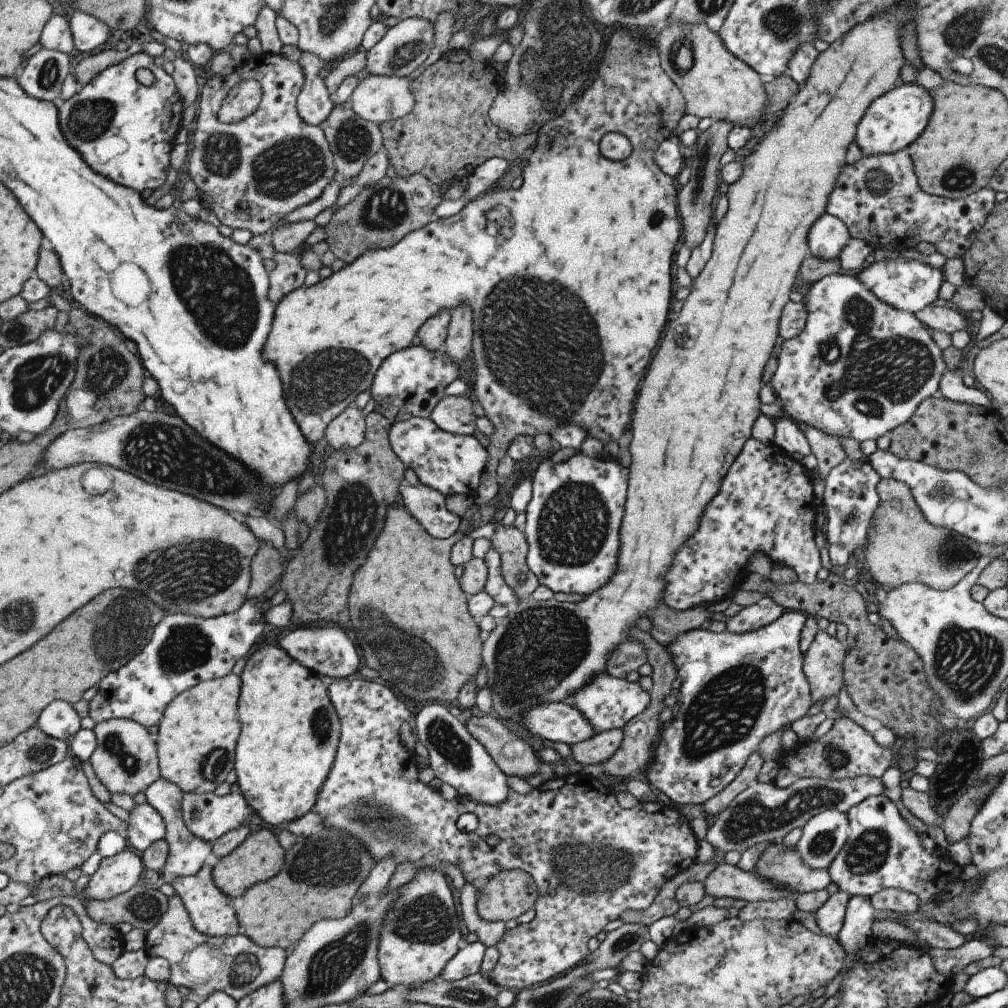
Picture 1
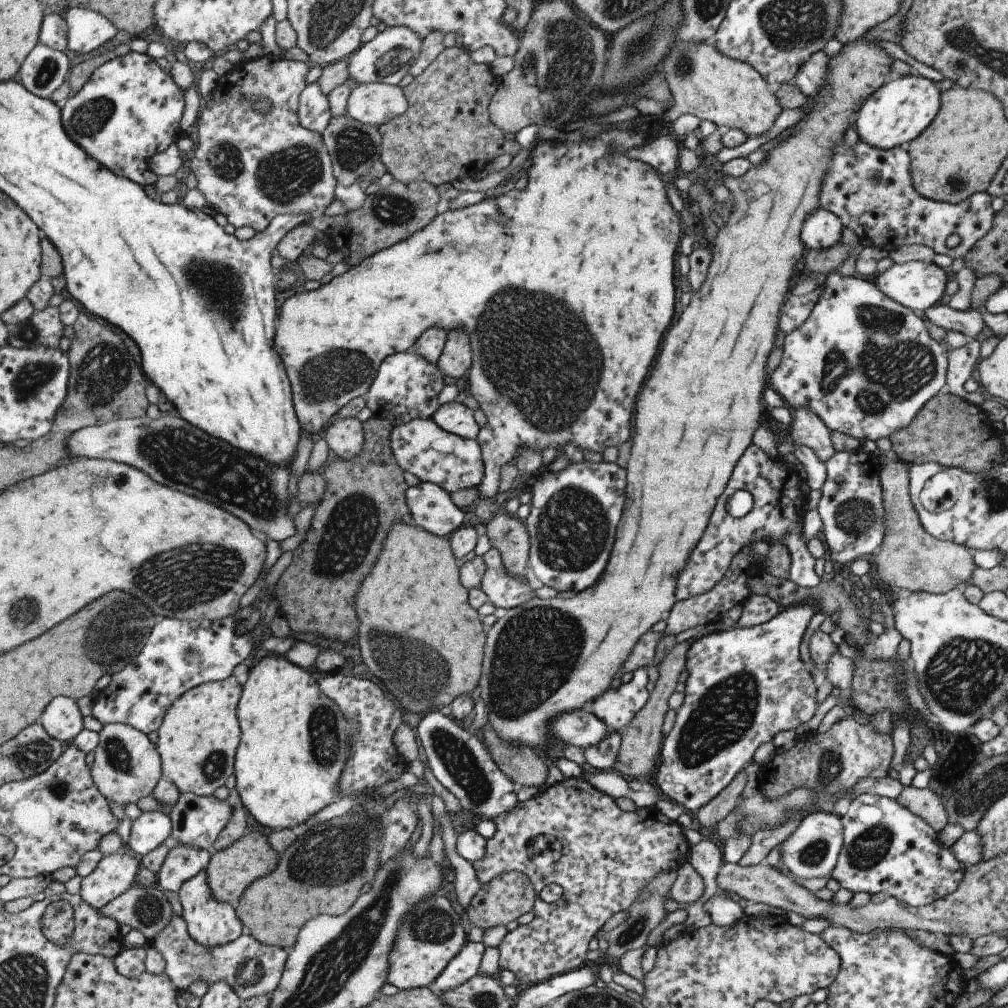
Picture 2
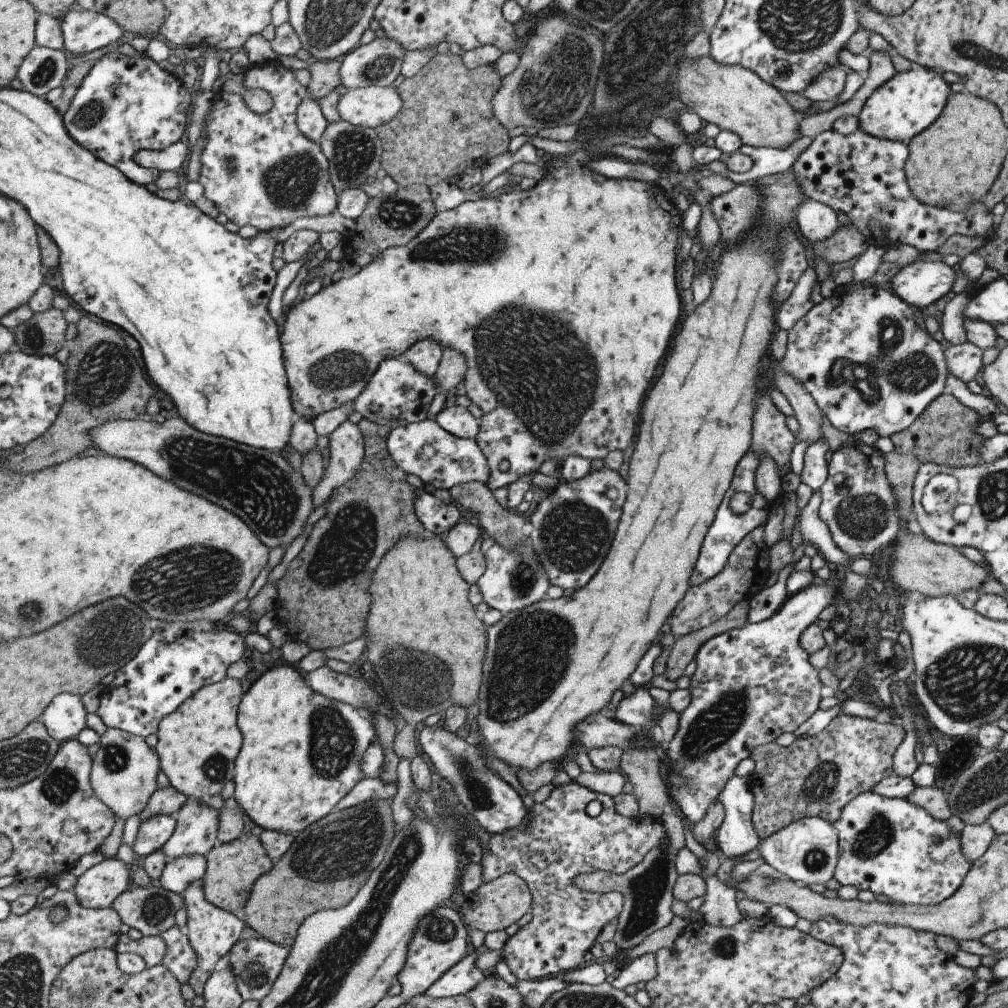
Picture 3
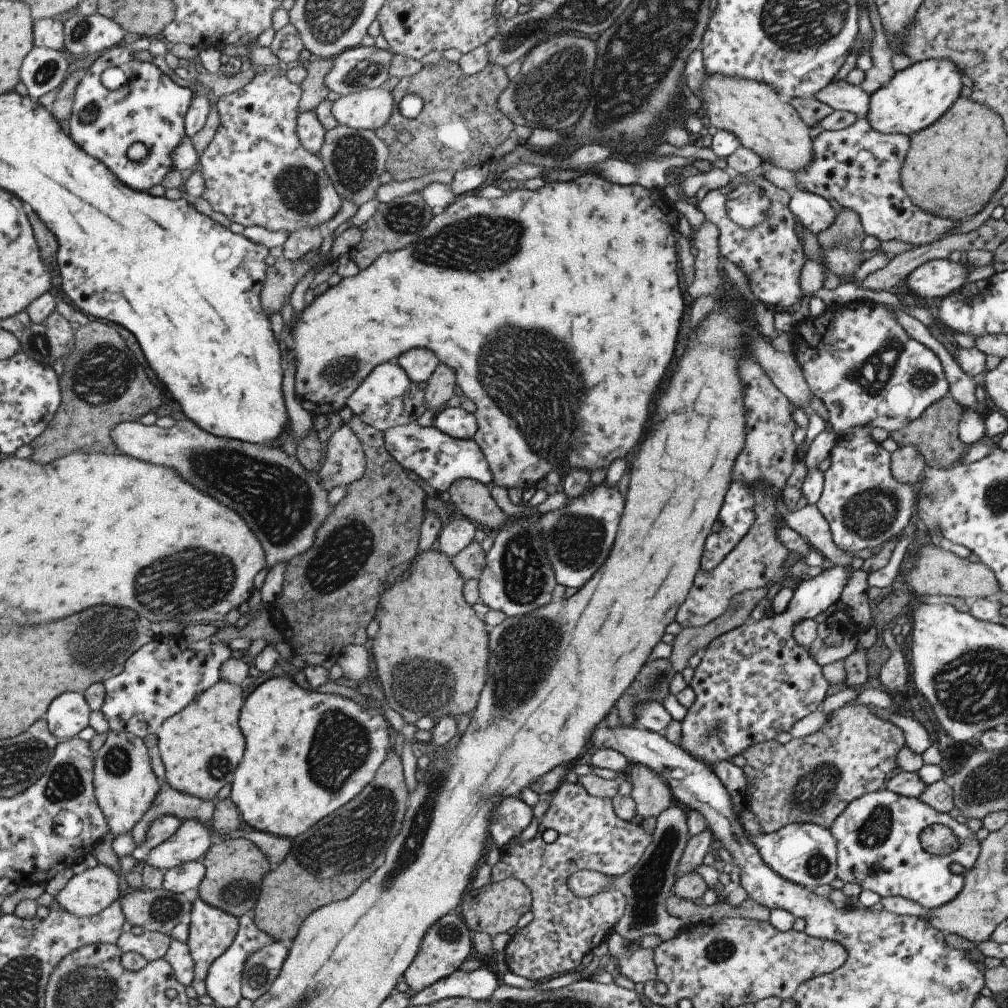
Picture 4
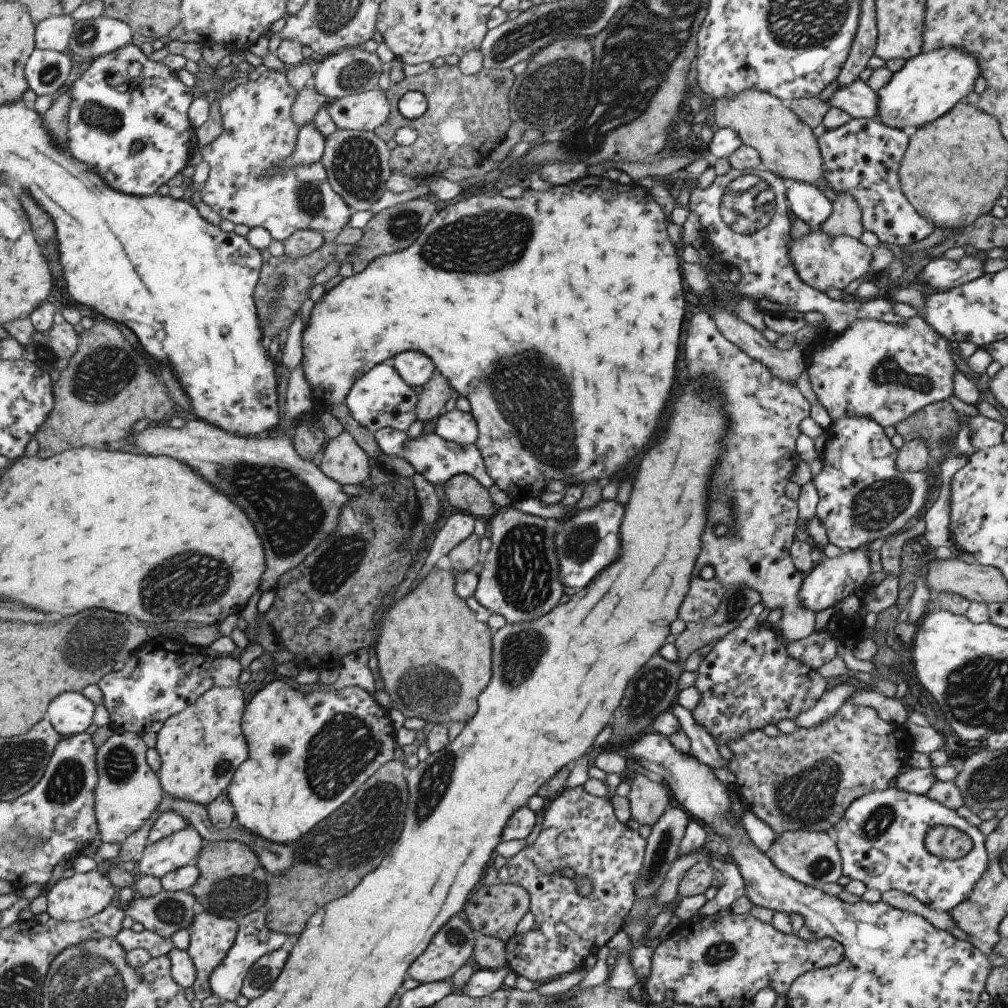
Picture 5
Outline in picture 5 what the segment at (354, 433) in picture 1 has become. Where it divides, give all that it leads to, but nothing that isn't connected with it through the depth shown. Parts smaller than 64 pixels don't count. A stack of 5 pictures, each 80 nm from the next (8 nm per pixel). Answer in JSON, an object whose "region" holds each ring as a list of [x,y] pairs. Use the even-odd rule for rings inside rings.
{"region":[[[347,431],[328,439],[318,466],[327,478],[340,486],[362,483],[370,469],[366,452]]]}

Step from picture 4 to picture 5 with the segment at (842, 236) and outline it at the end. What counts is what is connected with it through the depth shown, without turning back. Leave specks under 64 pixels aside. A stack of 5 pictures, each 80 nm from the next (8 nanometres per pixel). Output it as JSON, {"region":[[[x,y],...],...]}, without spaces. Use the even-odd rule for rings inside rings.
{"region":[[[837,193],[832,202],[831,214],[820,224],[819,228],[828,237],[847,235],[858,240],[863,232],[860,210],[854,198],[847,193]]]}

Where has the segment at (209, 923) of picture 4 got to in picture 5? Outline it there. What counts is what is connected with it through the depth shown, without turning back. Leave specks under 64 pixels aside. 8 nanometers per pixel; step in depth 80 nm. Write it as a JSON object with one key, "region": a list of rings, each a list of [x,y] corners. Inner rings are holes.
{"region":[[[201,908],[197,909],[196,917],[191,926],[192,934],[190,935],[190,943],[187,948],[196,966],[196,981],[193,986],[195,997],[197,999],[205,1000],[213,995],[211,988],[210,976],[222,960],[230,952],[231,947],[235,944],[236,938],[239,934],[240,924],[236,920],[229,917],[219,916],[210,911],[205,911]]]}

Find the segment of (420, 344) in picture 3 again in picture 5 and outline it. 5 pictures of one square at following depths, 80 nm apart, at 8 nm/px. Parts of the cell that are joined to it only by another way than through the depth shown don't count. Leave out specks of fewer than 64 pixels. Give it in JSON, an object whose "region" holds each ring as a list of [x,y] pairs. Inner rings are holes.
{"region":[[[421,351],[400,352],[388,363],[397,371],[403,382],[416,391],[431,378],[436,370],[430,358]]]}

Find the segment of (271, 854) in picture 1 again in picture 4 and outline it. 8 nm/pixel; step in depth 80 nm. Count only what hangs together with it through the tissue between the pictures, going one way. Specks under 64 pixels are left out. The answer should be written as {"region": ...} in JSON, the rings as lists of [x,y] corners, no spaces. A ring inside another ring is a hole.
{"region":[[[225,838],[216,840],[203,858],[206,875],[200,884],[200,897],[211,906],[219,907],[236,917],[253,913],[256,907],[262,880],[270,872],[271,864],[267,855],[250,838]]]}

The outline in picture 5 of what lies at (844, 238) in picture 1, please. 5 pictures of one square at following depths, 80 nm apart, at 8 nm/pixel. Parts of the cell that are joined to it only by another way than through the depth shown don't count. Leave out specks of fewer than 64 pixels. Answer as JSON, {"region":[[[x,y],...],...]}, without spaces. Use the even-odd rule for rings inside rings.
{"region":[[[794,181],[786,189],[786,199],[790,211],[810,229],[819,228],[832,211],[832,202],[817,187],[805,182]]]}

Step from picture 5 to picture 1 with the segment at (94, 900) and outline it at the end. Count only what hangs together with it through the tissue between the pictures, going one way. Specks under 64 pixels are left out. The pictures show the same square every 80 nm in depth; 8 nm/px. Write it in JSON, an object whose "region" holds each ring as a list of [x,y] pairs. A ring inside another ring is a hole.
{"region":[[[129,846],[115,856],[104,857],[85,889],[96,899],[117,897],[142,882],[146,869],[142,855]]]}

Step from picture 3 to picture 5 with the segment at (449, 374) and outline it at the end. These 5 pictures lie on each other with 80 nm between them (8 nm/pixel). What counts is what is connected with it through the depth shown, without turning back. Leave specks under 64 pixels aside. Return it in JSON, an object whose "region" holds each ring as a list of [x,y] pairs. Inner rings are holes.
{"region":[[[435,370],[431,378],[417,390],[416,420],[427,423],[444,412],[443,404],[449,399],[449,387],[447,379]]]}

